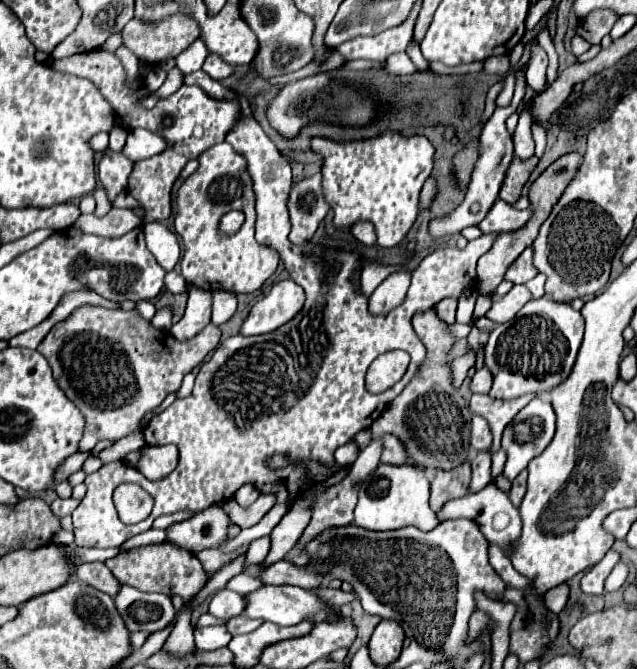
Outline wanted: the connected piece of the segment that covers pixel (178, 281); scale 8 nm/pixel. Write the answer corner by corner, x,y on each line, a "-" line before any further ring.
171,270
167,276
165,276
165,286
169,292
173,294
181,294
181,292
187,292
191,288
191,284
185,282
185,278
177,272
177,270

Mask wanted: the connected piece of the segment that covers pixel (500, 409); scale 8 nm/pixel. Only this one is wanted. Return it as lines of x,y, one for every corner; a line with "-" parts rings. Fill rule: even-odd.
473,394
471,404
469,404
471,412
487,418
491,432
493,432
493,446
489,450
491,454
499,448
505,426
515,418
515,414
519,410
523,410
523,406
527,406
531,402
531,398
537,398
537,396
525,394
523,398
515,398
515,400
495,400
489,394

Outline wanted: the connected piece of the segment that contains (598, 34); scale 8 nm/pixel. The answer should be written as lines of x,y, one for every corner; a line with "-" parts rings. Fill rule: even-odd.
595,10
595,14
589,14
587,18
583,18
581,24
577,24
575,34
585,38
589,44
599,44
601,38
611,32
617,20
619,16
611,14
609,10

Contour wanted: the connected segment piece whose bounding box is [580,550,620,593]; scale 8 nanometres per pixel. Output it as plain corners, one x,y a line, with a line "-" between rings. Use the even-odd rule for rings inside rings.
609,550
599,564
595,564
587,574
584,574
580,583
581,590
586,593
596,589
604,589
606,578
619,560
619,554
615,550

